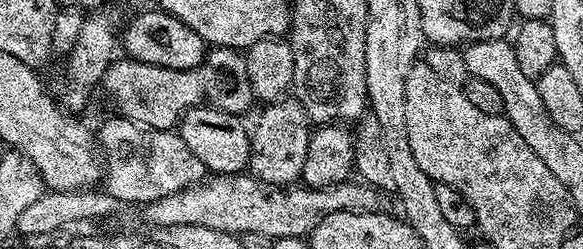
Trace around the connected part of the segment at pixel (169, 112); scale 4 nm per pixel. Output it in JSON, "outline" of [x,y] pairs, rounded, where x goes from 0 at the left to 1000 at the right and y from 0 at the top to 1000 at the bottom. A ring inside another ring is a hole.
{"outline":[[[360,189],[353,205],[352,245],[328,281],[293,281],[237,241],[201,233],[180,285],[178,353],[213,478],[259,522],[302,518],[310,494],[310,470],[326,434],[346,422],[384,450],[420,458],[437,418],[431,313],[424,313],[424,249],[403,193]]]}

